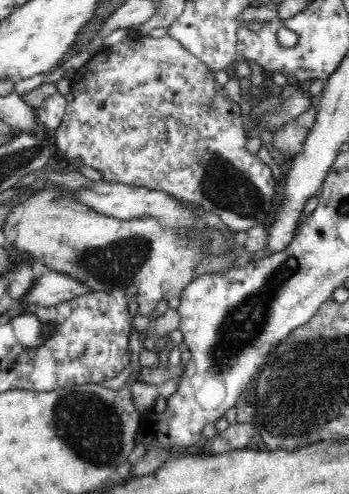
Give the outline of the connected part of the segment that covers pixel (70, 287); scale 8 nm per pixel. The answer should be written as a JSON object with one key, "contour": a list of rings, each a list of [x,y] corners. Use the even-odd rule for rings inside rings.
{"contour":[[[50,270],[38,276],[34,280],[31,290],[28,290],[23,297],[23,301],[18,301],[16,304],[26,308],[32,305],[49,307],[49,305],[68,301],[70,298],[88,292],[92,292],[89,287],[83,283],[77,283],[67,273]]]}

